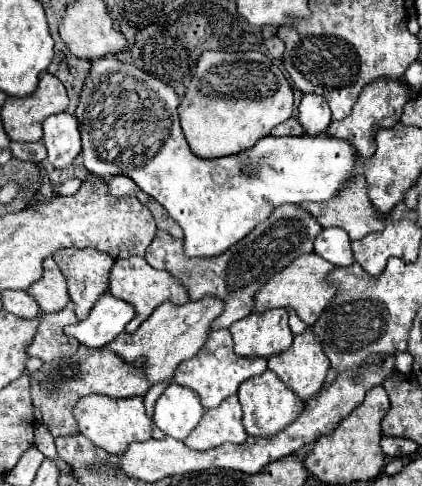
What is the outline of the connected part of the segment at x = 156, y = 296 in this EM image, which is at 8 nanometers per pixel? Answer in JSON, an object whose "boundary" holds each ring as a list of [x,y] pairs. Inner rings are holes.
{"boundary":[[[130,256],[130,258],[114,262],[112,272],[110,272],[110,294],[114,298],[120,298],[120,300],[132,304],[134,310],[136,310],[134,318],[126,326],[126,332],[134,332],[154,312],[154,308],[158,308],[164,302],[172,302],[176,306],[188,302],[188,294],[186,294],[186,290],[184,290],[184,286],[180,282],[176,282],[168,272],[152,268],[140,256]]]}

